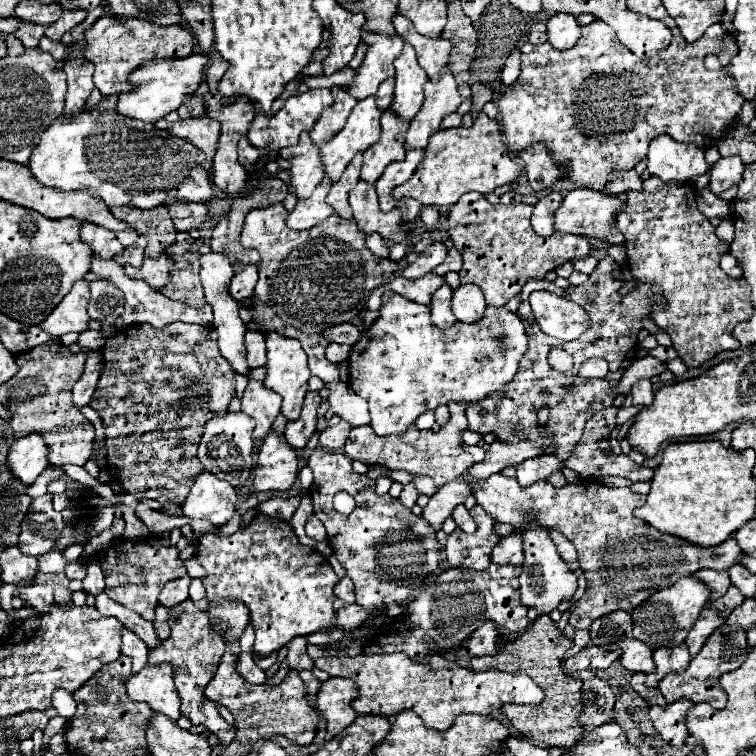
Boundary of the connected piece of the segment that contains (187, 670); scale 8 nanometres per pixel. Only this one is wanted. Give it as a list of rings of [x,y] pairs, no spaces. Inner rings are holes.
[[[185,600],[183,604],[177,604],[171,608],[169,616],[169,626],[171,626],[171,636],[163,640],[157,648],[149,652],[149,662],[159,664],[159,662],[169,662],[175,668],[175,686],[181,698],[181,714],[187,716],[193,724],[205,724],[209,732],[219,736],[223,746],[227,746],[235,738],[235,728],[229,726],[221,714],[217,704],[205,704],[207,698],[203,694],[205,686],[217,672],[217,664],[225,652],[225,640],[221,634],[217,634],[211,624],[207,612],[199,610],[193,600]]]

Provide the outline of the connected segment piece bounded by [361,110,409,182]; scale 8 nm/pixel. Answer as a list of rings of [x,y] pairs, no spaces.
[[[385,110],[381,116],[381,138],[375,146],[371,146],[367,152],[363,152],[363,168],[361,178],[365,182],[375,182],[389,162],[403,160],[405,150],[405,134],[409,128],[409,122],[399,118],[395,112]]]

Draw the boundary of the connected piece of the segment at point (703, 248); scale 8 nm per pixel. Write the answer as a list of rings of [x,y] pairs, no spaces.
[[[649,176],[647,180],[643,180],[641,192],[627,194],[625,208],[617,216],[617,228],[625,236],[629,272],[637,282],[655,284],[661,288],[665,302],[657,302],[651,306],[651,318],[661,332],[669,334],[677,356],[689,368],[701,366],[721,350],[741,348],[731,330],[735,328],[735,324],[749,320],[753,314],[749,284],[745,280],[731,280],[719,268],[719,260],[723,258],[723,252],[729,252],[729,244],[715,236],[715,226],[697,210],[695,196],[697,190],[689,181],[663,182],[657,176]]]

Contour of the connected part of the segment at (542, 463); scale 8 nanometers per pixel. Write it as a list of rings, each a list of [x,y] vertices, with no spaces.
[[[541,454],[517,464],[517,480],[521,486],[531,486],[535,482],[545,482],[553,472],[561,470],[561,460],[553,454]]]

